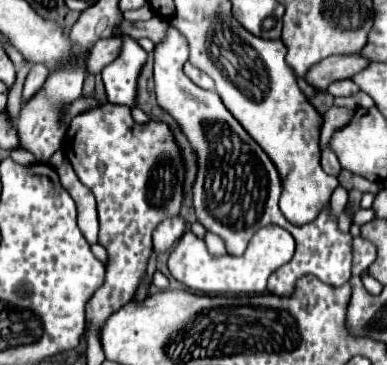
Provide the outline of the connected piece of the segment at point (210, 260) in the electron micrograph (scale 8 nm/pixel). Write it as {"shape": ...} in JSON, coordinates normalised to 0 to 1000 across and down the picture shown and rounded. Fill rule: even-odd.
{"shape":[[[713,616],[677,622],[646,660],[636,693],[625,704],[574,699],[548,704],[522,655],[512,655],[496,633],[481,633],[460,671],[444,682],[434,704],[434,737],[455,770],[481,781],[501,803],[527,808],[568,808],[568,803],[687,803],[693,759],[749,715],[760,699],[760,649]]]}

